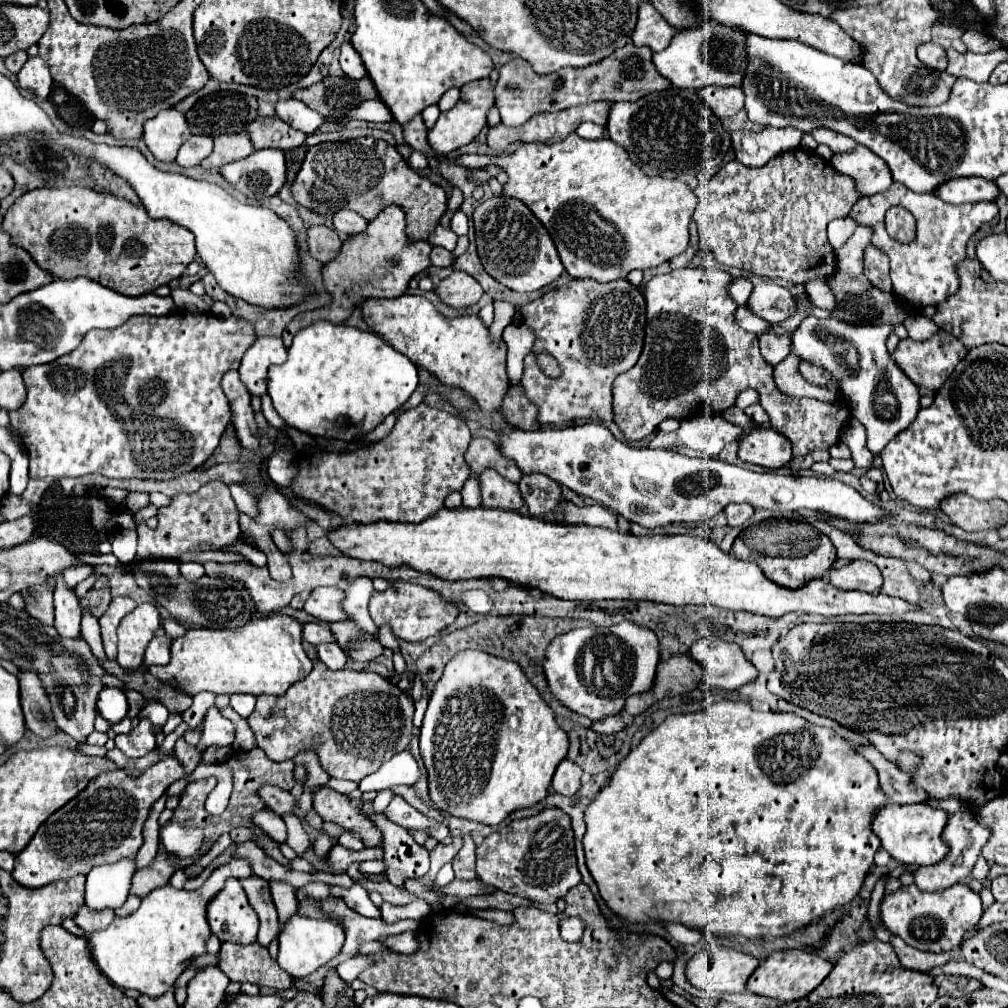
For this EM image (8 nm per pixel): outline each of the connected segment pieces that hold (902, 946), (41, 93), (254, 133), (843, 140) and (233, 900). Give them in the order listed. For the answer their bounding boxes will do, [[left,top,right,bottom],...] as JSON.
[[890,934,962,972],[18,56,52,100],[250,118,306,150],[812,130,858,154],[206,878,258,944]]

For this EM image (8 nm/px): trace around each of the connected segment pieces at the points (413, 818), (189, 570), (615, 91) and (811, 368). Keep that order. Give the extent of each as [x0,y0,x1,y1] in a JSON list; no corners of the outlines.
[[384,796,450,842],[180,562,204,582],[576,44,670,104],[798,362,832,386]]

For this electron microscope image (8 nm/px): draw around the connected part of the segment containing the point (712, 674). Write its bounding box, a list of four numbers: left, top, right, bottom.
[688,638,758,690]

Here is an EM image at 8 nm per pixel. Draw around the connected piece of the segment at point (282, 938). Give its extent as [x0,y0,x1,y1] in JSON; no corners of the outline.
[278,914,344,978]

